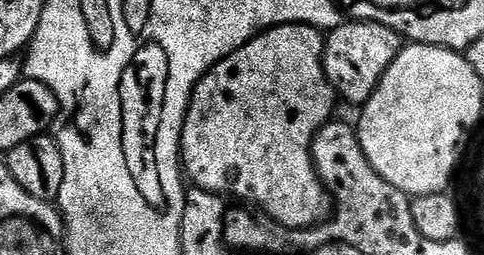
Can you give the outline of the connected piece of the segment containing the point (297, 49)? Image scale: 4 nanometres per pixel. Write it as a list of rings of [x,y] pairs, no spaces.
[[[302,22],[285,26],[269,26],[267,30],[259,31],[256,37],[250,39],[245,46],[238,48],[230,56],[226,56],[199,82],[196,91],[192,94],[188,114],[184,117],[184,131],[180,137],[182,170],[190,179],[193,187],[206,190],[210,194],[231,196],[233,199],[241,198],[244,201],[241,203],[259,208],[269,218],[273,218],[277,224],[291,230],[310,230],[312,227],[328,221],[334,210],[334,199],[329,194],[327,186],[320,178],[320,171],[317,170],[316,164],[312,160],[312,139],[326,123],[333,121],[335,114],[332,113],[336,110],[336,102],[338,103],[336,89],[330,84],[324,71],[325,41],[325,35],[321,31],[314,26],[305,26]]]

